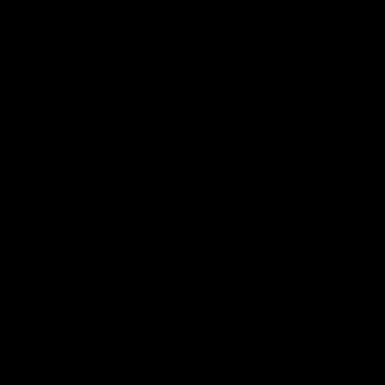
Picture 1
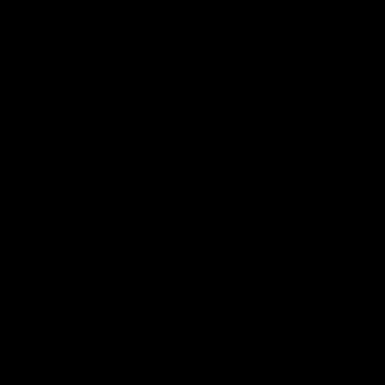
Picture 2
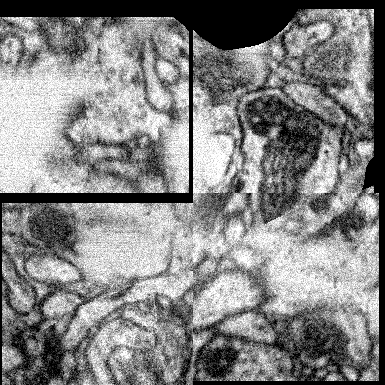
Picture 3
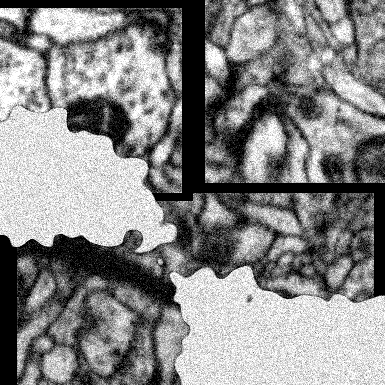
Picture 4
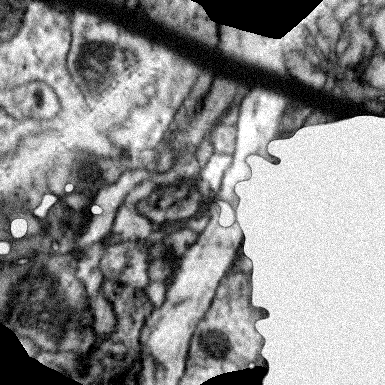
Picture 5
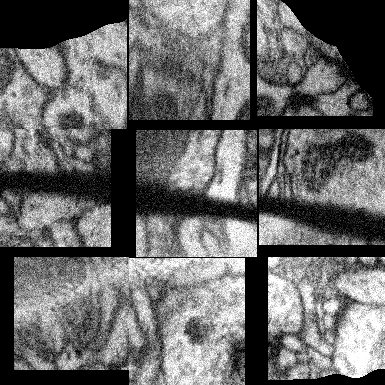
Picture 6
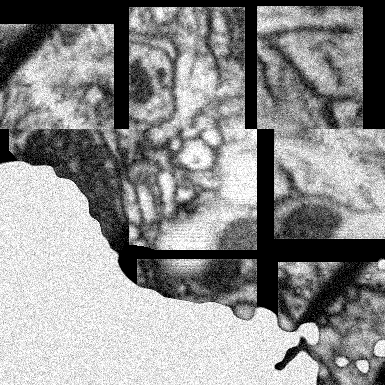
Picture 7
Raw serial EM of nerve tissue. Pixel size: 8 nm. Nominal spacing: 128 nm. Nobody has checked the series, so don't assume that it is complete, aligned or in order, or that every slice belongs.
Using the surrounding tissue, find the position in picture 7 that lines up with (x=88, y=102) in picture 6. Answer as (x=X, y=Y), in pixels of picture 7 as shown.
(x=354, y=97)

